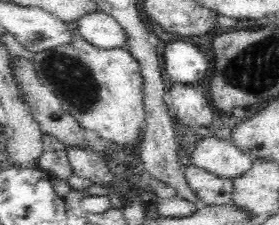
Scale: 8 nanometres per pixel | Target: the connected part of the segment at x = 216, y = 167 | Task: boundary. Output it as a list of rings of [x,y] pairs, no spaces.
[[[217,134],[208,138],[200,137],[200,142],[195,142],[192,155],[193,164],[198,168],[226,180],[242,176],[253,163],[250,156]]]

